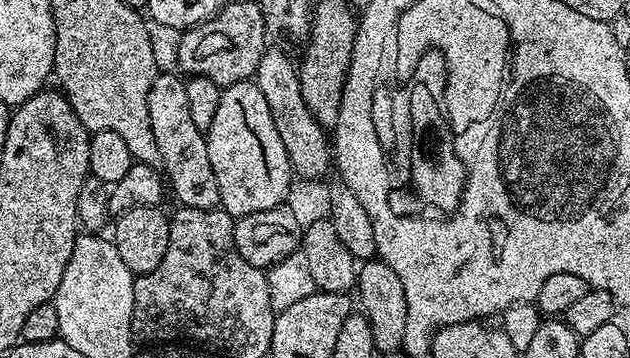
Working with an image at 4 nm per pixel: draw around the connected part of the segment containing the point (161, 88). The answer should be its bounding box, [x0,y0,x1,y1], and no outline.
[149,71,218,210]

